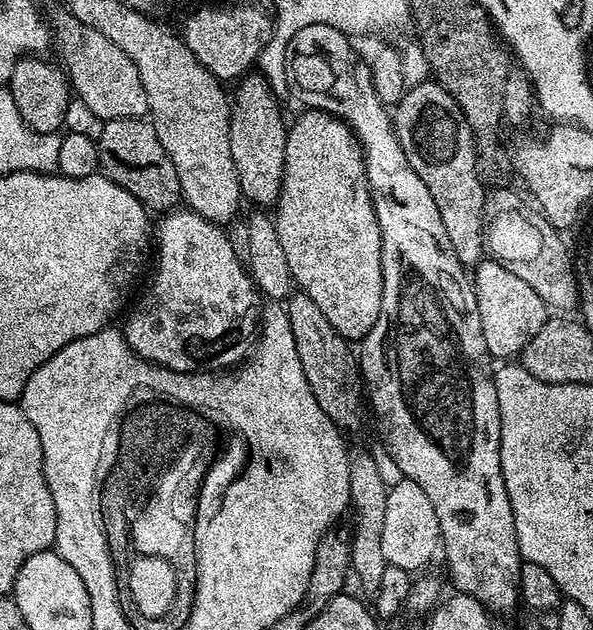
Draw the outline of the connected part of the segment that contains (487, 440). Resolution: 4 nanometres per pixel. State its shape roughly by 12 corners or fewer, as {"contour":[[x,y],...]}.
{"contour":[[350,36],[284,82],[353,128],[383,297],[359,343],[385,447],[458,592],[518,606],[470,272]]}

